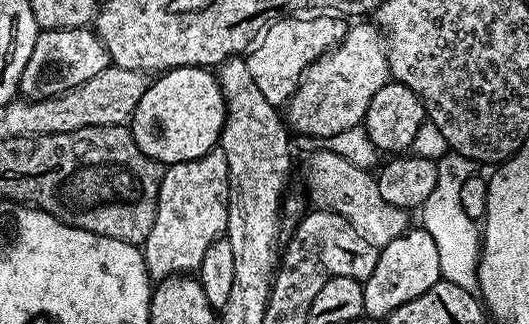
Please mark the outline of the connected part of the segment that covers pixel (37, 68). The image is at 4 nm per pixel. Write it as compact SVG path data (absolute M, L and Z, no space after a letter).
M92 29L41 30L35 48L31 48L31 60L27 60L27 68L23 68L20 97L34 102L66 94L79 84L87 84L91 76L99 76L99 72L110 65L109 54Z

